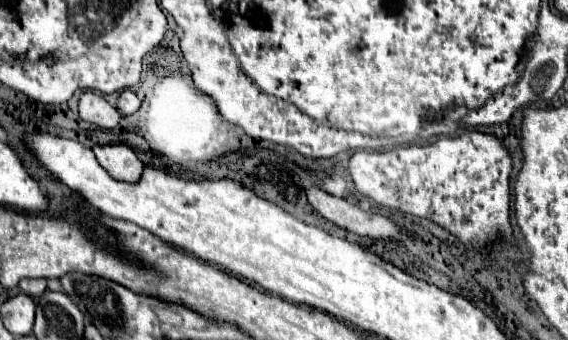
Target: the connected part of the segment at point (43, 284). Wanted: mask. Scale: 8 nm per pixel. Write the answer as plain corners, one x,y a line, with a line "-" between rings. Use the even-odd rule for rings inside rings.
21,279
19,289
27,295
41,295
47,289
47,279

